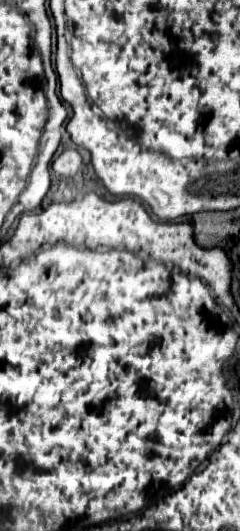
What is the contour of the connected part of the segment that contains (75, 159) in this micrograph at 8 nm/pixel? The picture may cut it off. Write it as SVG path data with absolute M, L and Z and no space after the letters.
M66 148L66 150L52 162L52 170L54 170L58 176L74 176L80 168L82 168L82 156L80 156L78 150L74 150L74 148Z

